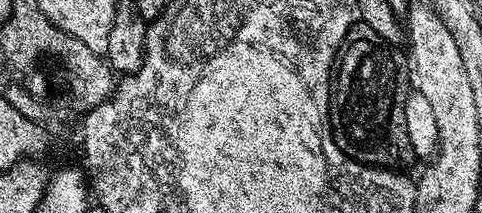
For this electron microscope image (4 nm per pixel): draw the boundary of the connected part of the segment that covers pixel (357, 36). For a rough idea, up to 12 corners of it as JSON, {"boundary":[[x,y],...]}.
{"boundary":[[351,24],[330,130],[375,168],[415,163],[407,53]]}

